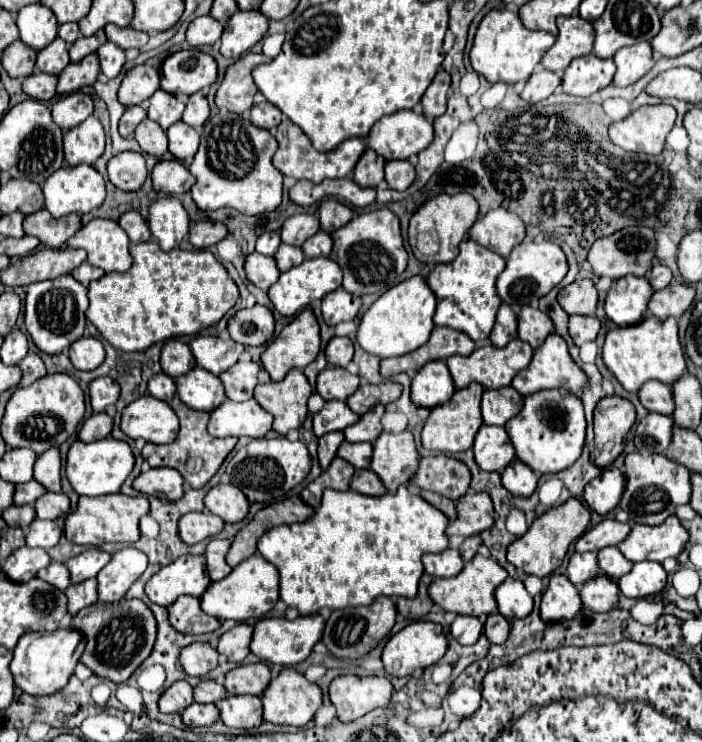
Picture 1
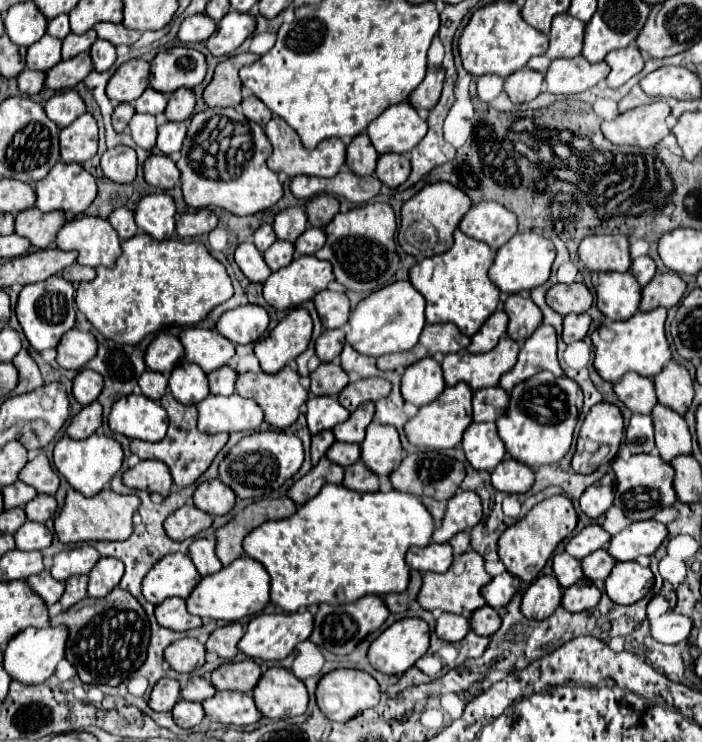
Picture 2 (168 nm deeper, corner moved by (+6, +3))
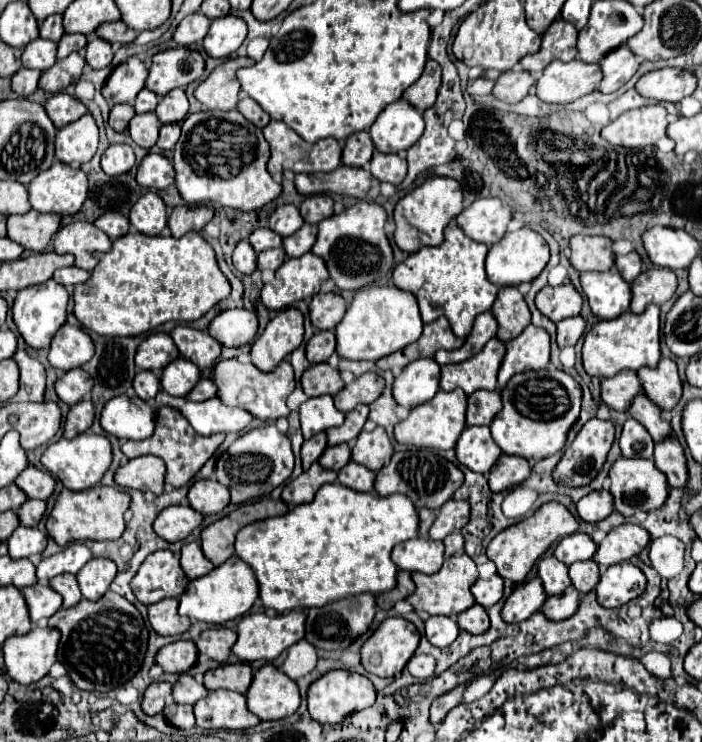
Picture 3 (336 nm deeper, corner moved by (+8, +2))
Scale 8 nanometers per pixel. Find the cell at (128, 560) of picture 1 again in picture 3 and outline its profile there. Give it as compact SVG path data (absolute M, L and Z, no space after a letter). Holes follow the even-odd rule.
M106 557L90 559L90 563L86 563L76 575L82 595L90 601L98 601L108 591L114 577L116 577L116 565Z

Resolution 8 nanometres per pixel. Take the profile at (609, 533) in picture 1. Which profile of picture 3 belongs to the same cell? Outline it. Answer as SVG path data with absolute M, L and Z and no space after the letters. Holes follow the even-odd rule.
M572 533L564 537L554 549L554 557L564 565L572 565L576 561L588 561L594 557L594 553L596 543L586 533Z

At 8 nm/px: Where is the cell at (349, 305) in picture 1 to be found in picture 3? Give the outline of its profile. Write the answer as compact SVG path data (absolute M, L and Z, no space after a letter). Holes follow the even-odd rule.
M318 293L310 301L310 321L316 331L332 331L344 317L346 305L338 293Z

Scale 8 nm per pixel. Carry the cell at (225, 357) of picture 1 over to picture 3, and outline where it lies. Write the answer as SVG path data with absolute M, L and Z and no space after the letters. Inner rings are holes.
M178 325L172 329L172 339L180 351L180 355L200 369L210 369L214 361L218 361L222 345L214 341L206 331L198 331L186 325Z

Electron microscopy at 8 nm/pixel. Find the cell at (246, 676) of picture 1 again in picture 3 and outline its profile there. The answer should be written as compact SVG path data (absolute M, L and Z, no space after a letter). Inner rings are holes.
M236 663L236 665L220 665L212 671L204 673L204 685L206 689L228 689L236 693L246 693L252 683L252 669L248 663Z

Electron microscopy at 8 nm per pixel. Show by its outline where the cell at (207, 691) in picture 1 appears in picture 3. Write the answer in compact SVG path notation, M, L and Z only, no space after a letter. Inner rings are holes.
M182 673L178 677L178 681L174 683L174 687L172 687L172 699L176 703L194 705L202 697L206 697L206 693L208 693L208 689L202 683L196 683L196 679L188 673Z

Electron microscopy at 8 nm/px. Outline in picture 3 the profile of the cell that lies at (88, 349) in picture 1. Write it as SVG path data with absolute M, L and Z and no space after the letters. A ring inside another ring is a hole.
M64 323L52 339L48 363L56 369L70 371L82 367L94 355L94 343L80 327Z

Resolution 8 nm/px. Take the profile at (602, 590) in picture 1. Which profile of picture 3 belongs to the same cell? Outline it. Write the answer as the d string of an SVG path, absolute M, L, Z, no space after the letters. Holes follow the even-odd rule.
M568 587L564 593L548 597L540 611L550 621L564 621L578 611L578 601L580 601L580 595L574 593L574 587Z

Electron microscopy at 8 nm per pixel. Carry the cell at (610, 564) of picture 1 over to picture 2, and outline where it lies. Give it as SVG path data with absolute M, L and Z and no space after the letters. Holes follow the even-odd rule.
M596 550L596 552L588 554L582 560L584 576L590 582L602 582L602 580L606 580L608 574L612 572L612 566L616 566L616 560L606 550Z

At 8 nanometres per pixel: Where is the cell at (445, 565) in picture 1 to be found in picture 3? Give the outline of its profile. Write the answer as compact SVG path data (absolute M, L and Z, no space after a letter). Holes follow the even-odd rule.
M414 537L404 543L398 543L392 549L392 561L406 571L420 571L420 573L438 573L444 561L444 545L442 541Z

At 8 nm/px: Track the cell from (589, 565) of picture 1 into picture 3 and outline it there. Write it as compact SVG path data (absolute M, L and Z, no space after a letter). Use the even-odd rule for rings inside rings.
M544 557L538 563L538 577L542 579L546 595L564 593L564 589L570 585L570 579L566 577L566 565L556 561L556 557Z

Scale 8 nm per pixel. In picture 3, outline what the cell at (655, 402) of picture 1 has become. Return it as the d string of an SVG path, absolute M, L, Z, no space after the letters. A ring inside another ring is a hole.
M620 371L614 377L602 379L602 401L616 409L626 411L630 407L630 401L642 391L640 381L636 377L636 371Z

